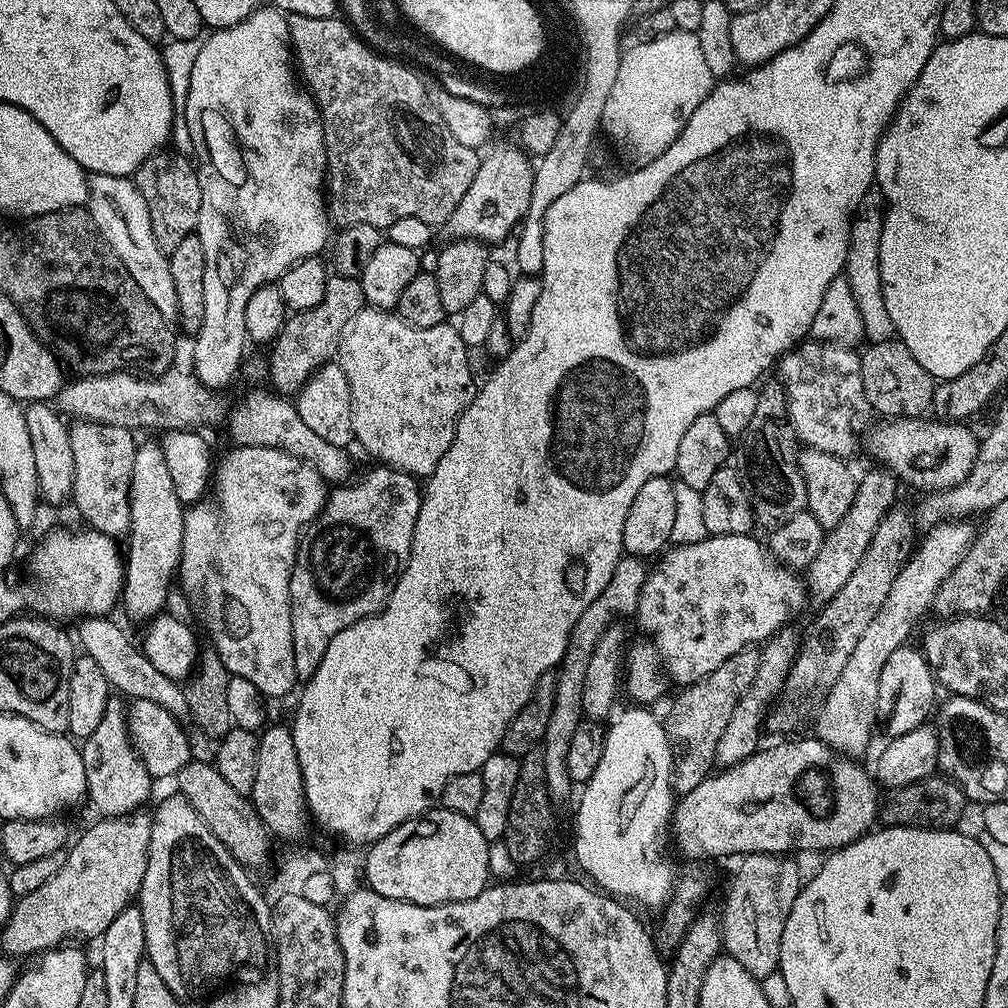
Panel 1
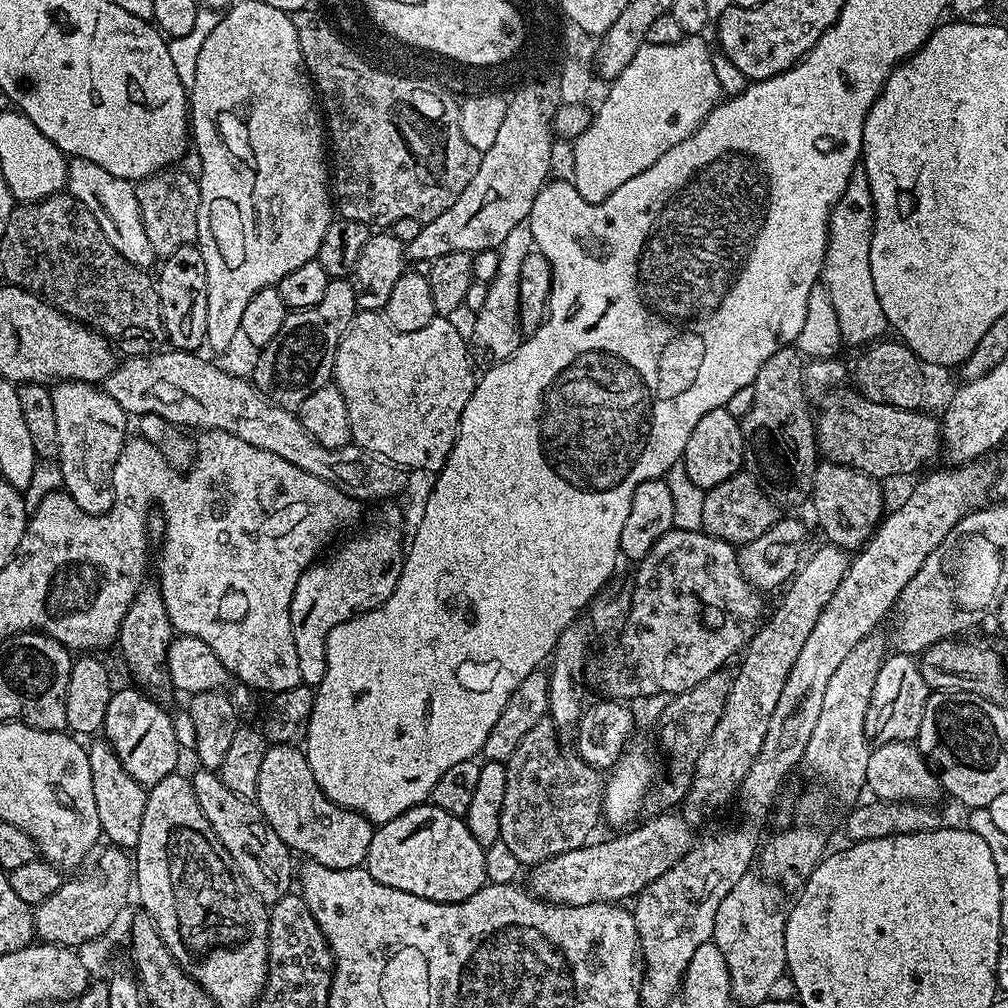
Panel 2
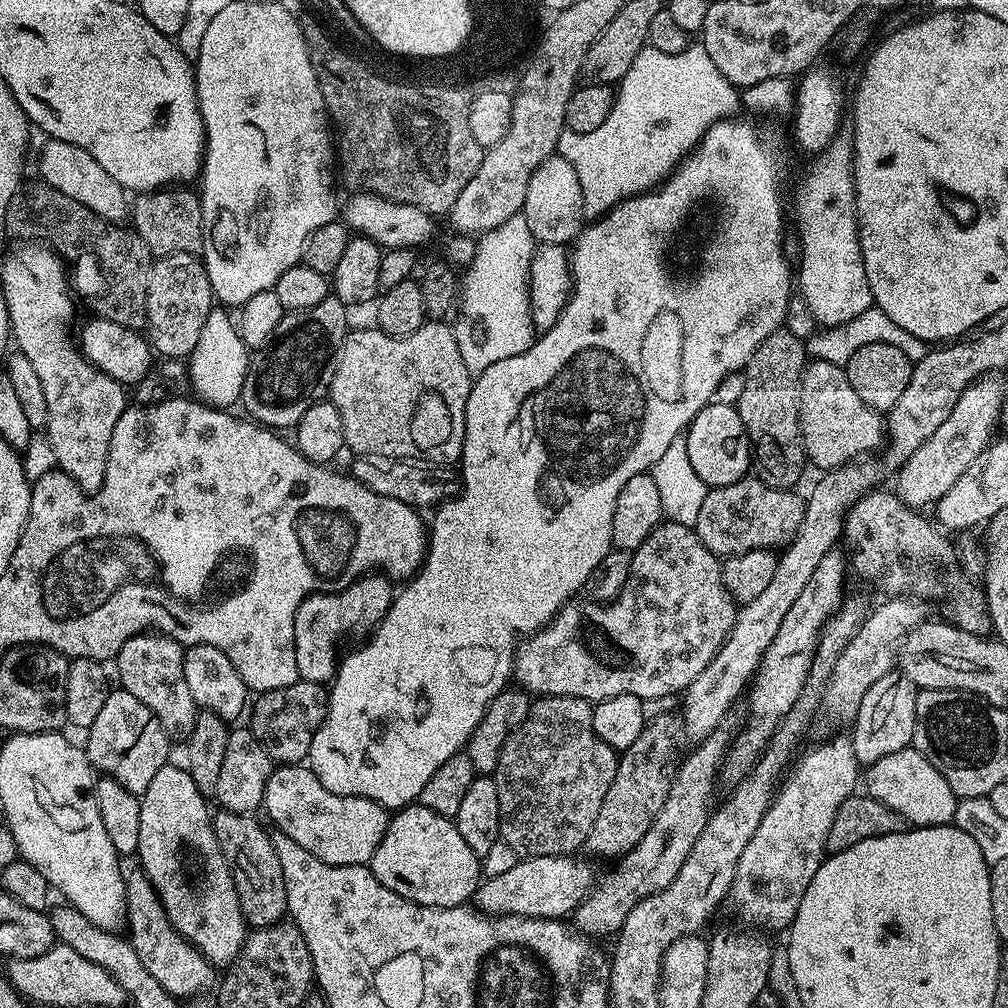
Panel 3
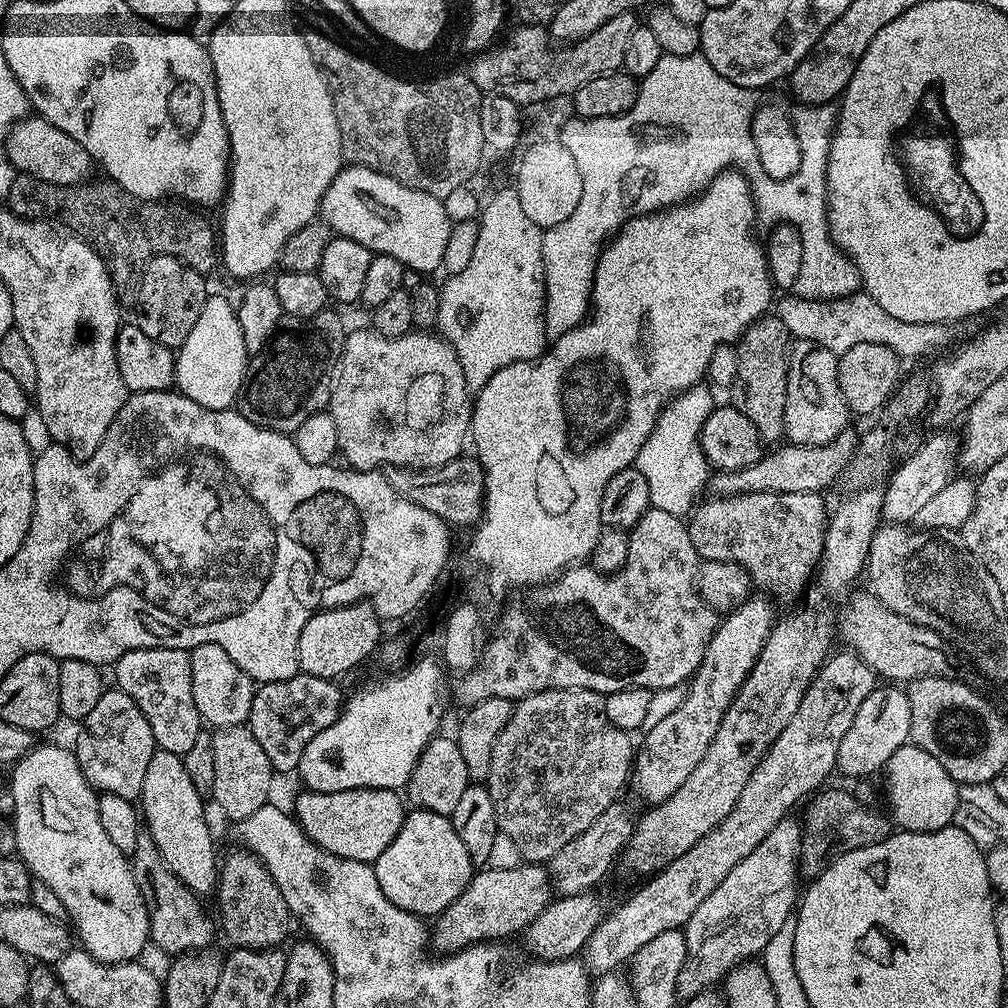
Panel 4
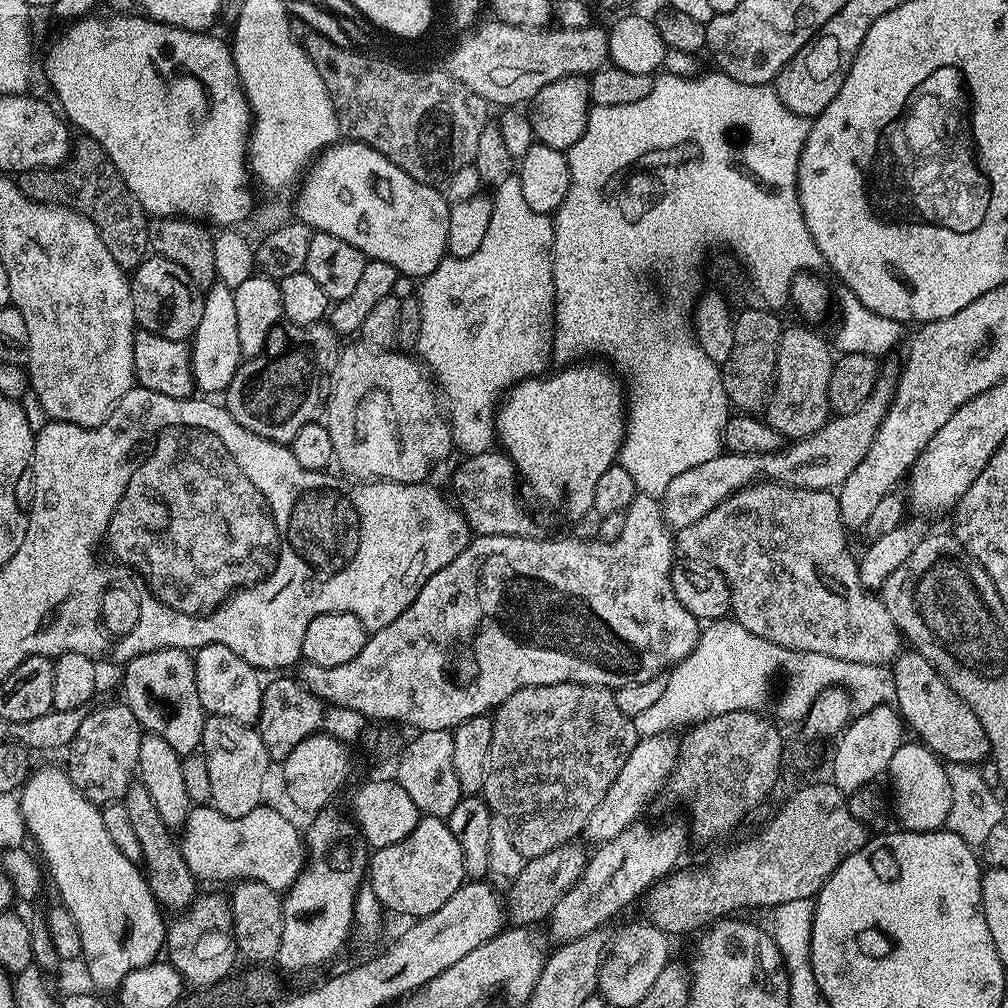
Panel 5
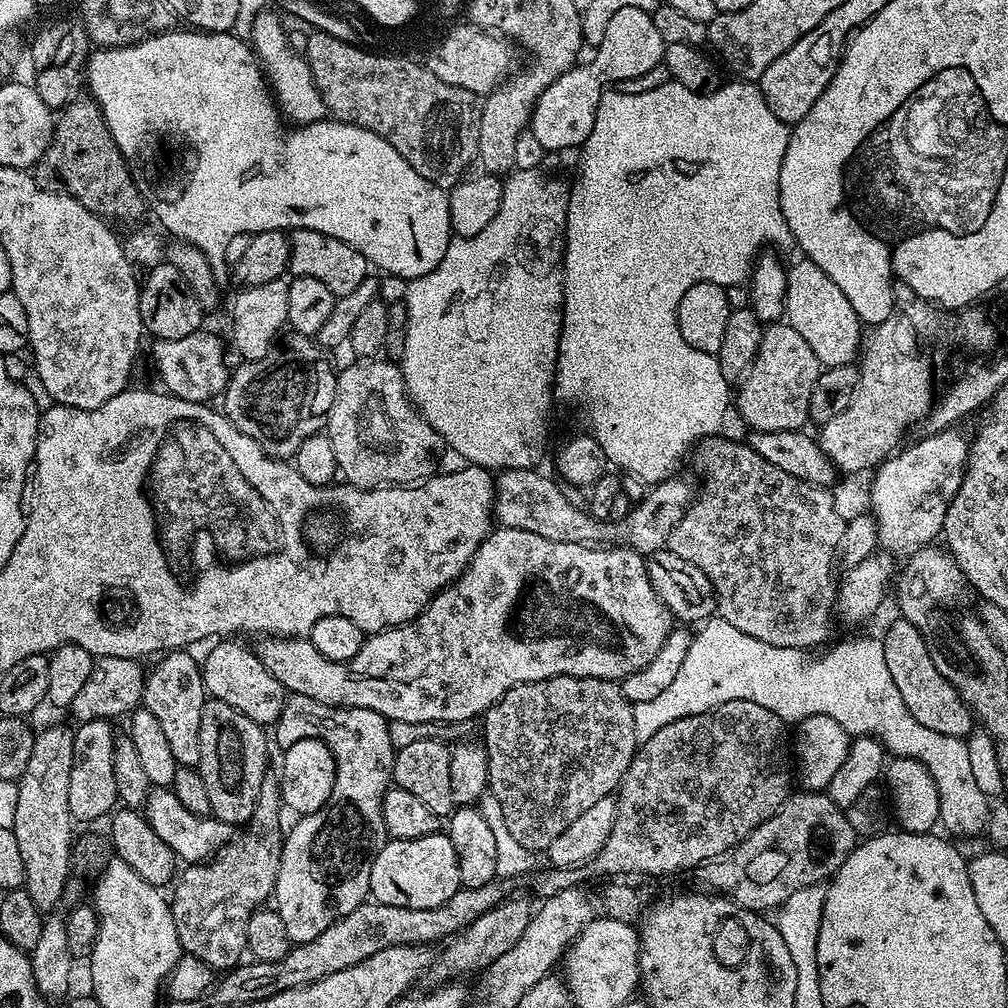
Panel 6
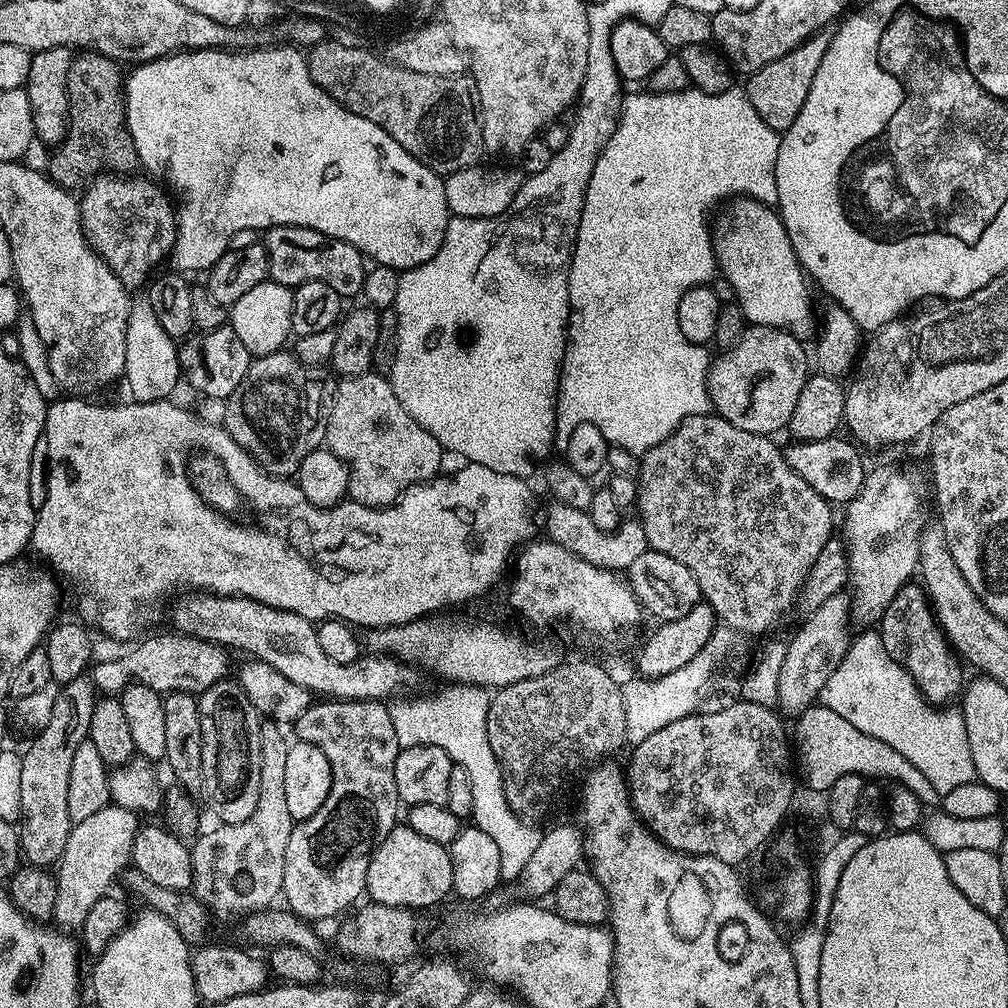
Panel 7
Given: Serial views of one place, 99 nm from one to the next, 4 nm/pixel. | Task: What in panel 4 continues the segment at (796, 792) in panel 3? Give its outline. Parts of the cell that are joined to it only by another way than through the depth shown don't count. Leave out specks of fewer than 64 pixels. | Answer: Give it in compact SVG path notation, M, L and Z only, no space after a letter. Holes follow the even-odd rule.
M795 817L782 819L774 830L740 860L718 888L700 904L690 920L682 927L686 942L687 960L679 972L676 992L681 999L696 997L717 985L727 974L745 959L763 953L767 942L774 938L785 924L789 923L800 897L800 885L796 876L800 874L800 848L803 844L803 827Z

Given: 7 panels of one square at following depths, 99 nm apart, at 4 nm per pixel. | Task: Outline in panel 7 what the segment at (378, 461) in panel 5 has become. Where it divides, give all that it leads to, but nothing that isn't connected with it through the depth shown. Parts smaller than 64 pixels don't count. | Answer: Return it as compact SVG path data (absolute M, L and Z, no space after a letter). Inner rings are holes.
M369 370L360 376L343 377L339 382L341 384L337 386L332 400L330 396L330 411L326 416L326 447L348 464L348 496L351 499L371 508L386 508L397 503L401 494L412 484L425 483L441 471L445 449L440 447L434 434L422 430L422 426L406 414L387 375Z

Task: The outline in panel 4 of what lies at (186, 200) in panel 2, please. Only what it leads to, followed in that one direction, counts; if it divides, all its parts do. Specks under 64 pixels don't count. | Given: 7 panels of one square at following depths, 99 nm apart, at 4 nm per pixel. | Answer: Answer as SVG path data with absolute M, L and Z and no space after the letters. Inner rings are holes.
M149 200L138 208L140 225L144 227L153 253L178 258L194 271L209 274L218 268L218 232L213 221L211 224L200 212L203 211L187 203L168 200Z

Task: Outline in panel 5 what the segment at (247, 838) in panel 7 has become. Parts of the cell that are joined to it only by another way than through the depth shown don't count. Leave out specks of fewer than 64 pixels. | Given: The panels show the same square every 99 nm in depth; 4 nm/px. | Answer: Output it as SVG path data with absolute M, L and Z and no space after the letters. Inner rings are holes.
M197 895L190 907L173 920L176 921L166 928L166 960L178 970L185 985L199 990L213 988L220 980L229 979L228 971L238 961L229 901L224 896Z

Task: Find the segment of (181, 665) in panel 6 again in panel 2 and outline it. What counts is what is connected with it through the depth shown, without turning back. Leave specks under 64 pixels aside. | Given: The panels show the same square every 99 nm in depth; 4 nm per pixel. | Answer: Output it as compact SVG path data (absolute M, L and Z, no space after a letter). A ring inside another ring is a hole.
M152 586L141 587L137 592L136 597L132 600L132 605L126 610L126 614L122 618L122 626L120 627L120 635L118 637L118 649L124 655L124 664L128 667L128 672L137 680L135 683L139 685L141 689L152 690L148 688L168 688L168 648L172 645L174 639L174 622L166 614L166 606L164 605L164 599L160 593L159 587Z

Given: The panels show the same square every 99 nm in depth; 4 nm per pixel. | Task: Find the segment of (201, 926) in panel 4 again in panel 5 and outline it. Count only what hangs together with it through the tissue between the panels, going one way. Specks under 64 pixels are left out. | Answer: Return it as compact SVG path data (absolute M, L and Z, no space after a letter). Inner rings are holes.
M134 782L130 785L122 803L126 814L130 814L130 822L134 825L138 844L142 846L140 855L142 871L157 904L169 913L170 911L172 914L183 913L198 895L198 889L196 889L198 881L194 874L190 874L190 866L186 866L186 858L180 852L173 829L168 828L166 822L162 822L162 814L158 814L158 806L154 806L154 801L150 798L150 790L146 790L144 784Z

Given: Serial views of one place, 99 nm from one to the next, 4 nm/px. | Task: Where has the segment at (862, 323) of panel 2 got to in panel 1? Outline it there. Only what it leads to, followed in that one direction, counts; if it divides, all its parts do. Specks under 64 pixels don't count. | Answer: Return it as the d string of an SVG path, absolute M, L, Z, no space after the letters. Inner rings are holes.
M869 194L864 197L863 205L852 225L852 241L848 247L846 275L864 320L864 331L867 339L873 344L893 339L894 333L890 314L886 314L886 306L882 298L882 282L880 281L880 239L884 225L884 212L881 205L876 205L877 197Z

